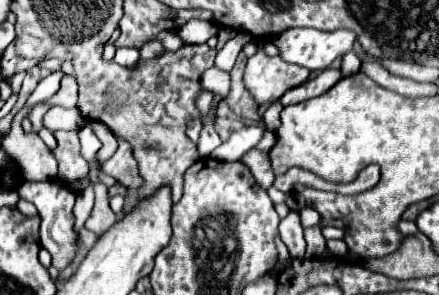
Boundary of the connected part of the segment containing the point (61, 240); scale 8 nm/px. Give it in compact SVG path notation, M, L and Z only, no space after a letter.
M24 181L24 189L18 189L18 195L26 201L30 201L38 213L40 213L40 245L50 251L52 255L52 265L56 269L64 269L70 259L76 253L76 233L74 233L74 201L76 193L68 189L60 181Z

